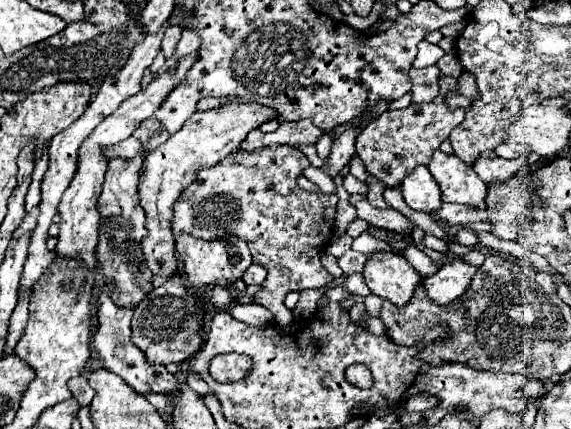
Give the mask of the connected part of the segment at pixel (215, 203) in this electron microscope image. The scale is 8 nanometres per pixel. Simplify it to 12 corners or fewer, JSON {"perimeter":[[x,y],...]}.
{"perimeter":[[288,144],[236,150],[174,204],[174,234],[248,242],[254,302],[334,280],[338,198],[298,188]]}

